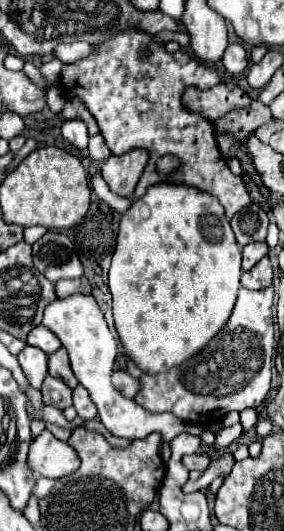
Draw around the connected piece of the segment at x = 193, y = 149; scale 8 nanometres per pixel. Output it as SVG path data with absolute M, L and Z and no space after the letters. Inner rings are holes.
M126 28L116 38L106 38L94 44L90 56L72 64L64 64L60 72L60 92L66 100L74 96L88 108L100 126L100 134L112 154L120 156L132 148L146 148L150 158L140 182L134 190L134 200L140 200L148 186L154 184L184 184L212 194L220 200L230 220L238 210L252 204L242 176L234 176L216 144L214 124L202 114L186 110L182 94L186 88L208 90L224 82L222 76L202 64L188 52L168 52L164 42L158 42L154 34L138 28ZM164 154L174 154L182 160L180 170L174 174L158 174L156 160Z

